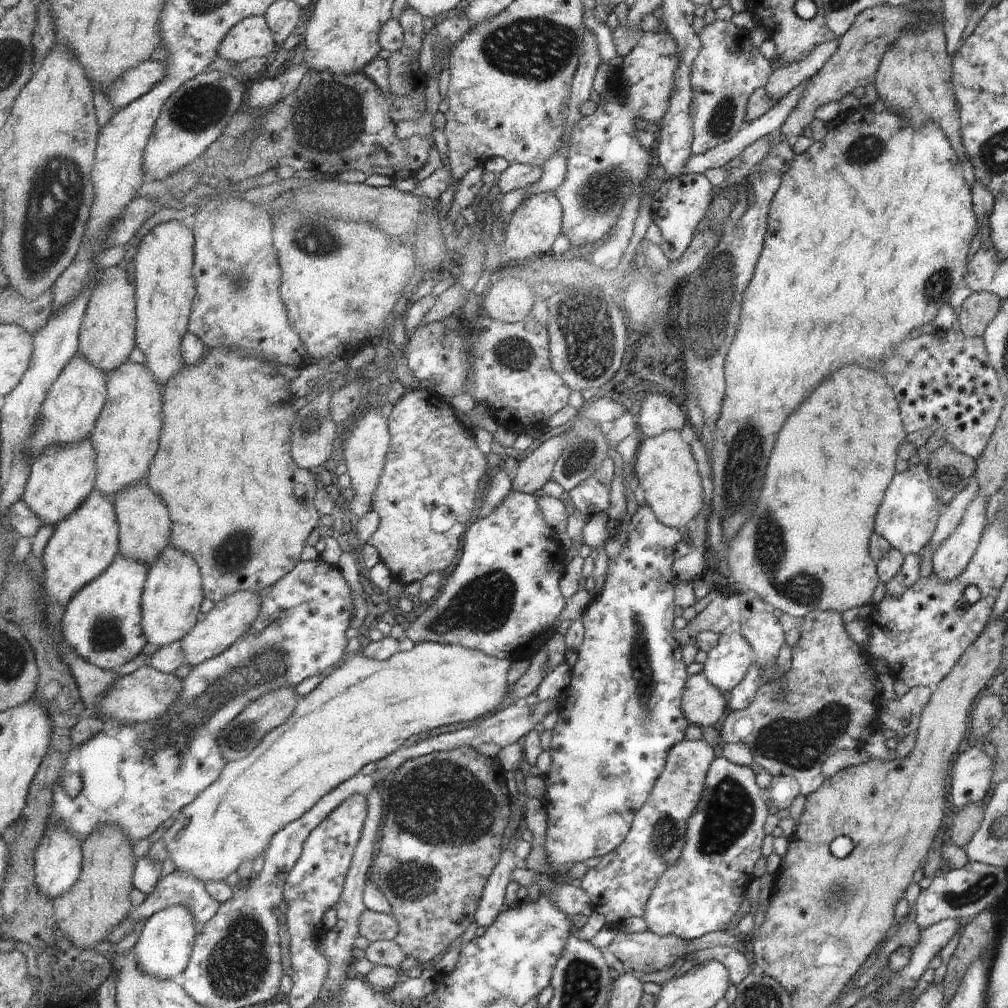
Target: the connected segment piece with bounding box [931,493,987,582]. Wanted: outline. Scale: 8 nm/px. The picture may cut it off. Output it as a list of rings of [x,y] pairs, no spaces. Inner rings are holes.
[[[977,493],[973,502],[965,508],[955,532],[933,552],[931,570],[937,580],[949,582],[967,568],[985,528],[986,501],[985,496]]]

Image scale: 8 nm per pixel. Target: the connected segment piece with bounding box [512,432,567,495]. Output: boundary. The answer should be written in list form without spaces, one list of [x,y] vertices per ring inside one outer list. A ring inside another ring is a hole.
[[[566,432],[556,435],[519,462],[517,474],[512,480],[512,491],[530,495],[541,493],[547,482],[553,479],[555,464],[567,446],[566,439]]]

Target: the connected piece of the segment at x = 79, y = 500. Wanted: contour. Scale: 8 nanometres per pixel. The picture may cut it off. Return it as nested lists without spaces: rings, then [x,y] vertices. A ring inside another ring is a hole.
[[[93,438],[67,444],[65,448],[57,446],[47,448],[43,456],[32,462],[32,474],[25,489],[24,501],[33,508],[45,526],[53,528],[67,520],[69,516],[85,504],[96,488],[98,449]]]

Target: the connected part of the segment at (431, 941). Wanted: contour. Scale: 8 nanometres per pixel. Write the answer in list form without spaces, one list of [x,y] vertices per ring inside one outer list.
[[[465,747],[421,756],[419,760],[407,760],[407,764],[403,764],[393,776],[391,800],[388,803],[384,826],[380,830],[381,839],[379,840],[369,879],[375,882],[375,886],[379,886],[383,890],[383,894],[387,896],[387,900],[391,903],[393,915],[397,918],[400,926],[396,941],[407,956],[417,959],[417,966],[419,967],[424,968],[445,956],[445,953],[449,952],[449,948],[453,948],[453,944],[457,944],[457,940],[467,932],[467,928],[473,922],[476,923],[476,912],[477,908],[480,907],[485,887],[488,886],[489,879],[499,866],[501,858],[503,858],[501,856],[503,854],[503,838],[505,838],[505,832],[507,832],[507,826],[509,826],[509,820],[511,820],[511,808],[509,808],[511,806],[511,796],[509,796],[509,790],[507,790],[505,771],[496,757],[487,757],[479,754],[473,747]]]

